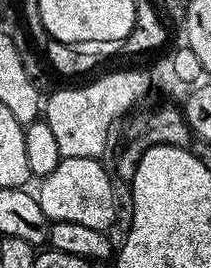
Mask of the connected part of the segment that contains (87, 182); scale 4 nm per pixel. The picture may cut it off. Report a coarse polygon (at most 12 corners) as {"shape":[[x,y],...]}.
{"shape":[[64,157],[38,182],[48,222],[104,231],[115,185],[102,160]]}

